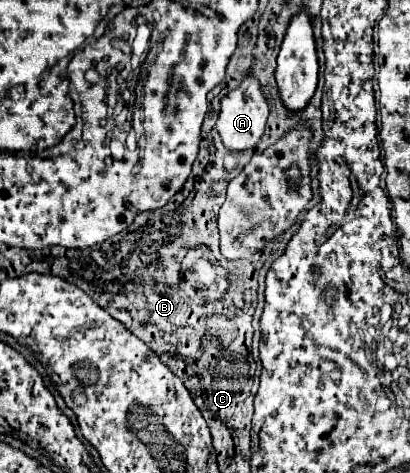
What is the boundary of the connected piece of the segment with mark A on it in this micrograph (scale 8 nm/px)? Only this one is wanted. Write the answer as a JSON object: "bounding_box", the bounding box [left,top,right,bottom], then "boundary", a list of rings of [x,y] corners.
{"bounding_box":[217,75,269,151],"boundary":[[[253,75],[243,77],[241,85],[237,89],[229,91],[221,99],[221,113],[219,113],[219,121],[217,121],[217,131],[221,133],[223,145],[231,151],[245,151],[245,149],[255,147],[265,131],[267,115],[269,115],[269,105],[263,97],[259,81]]]}

